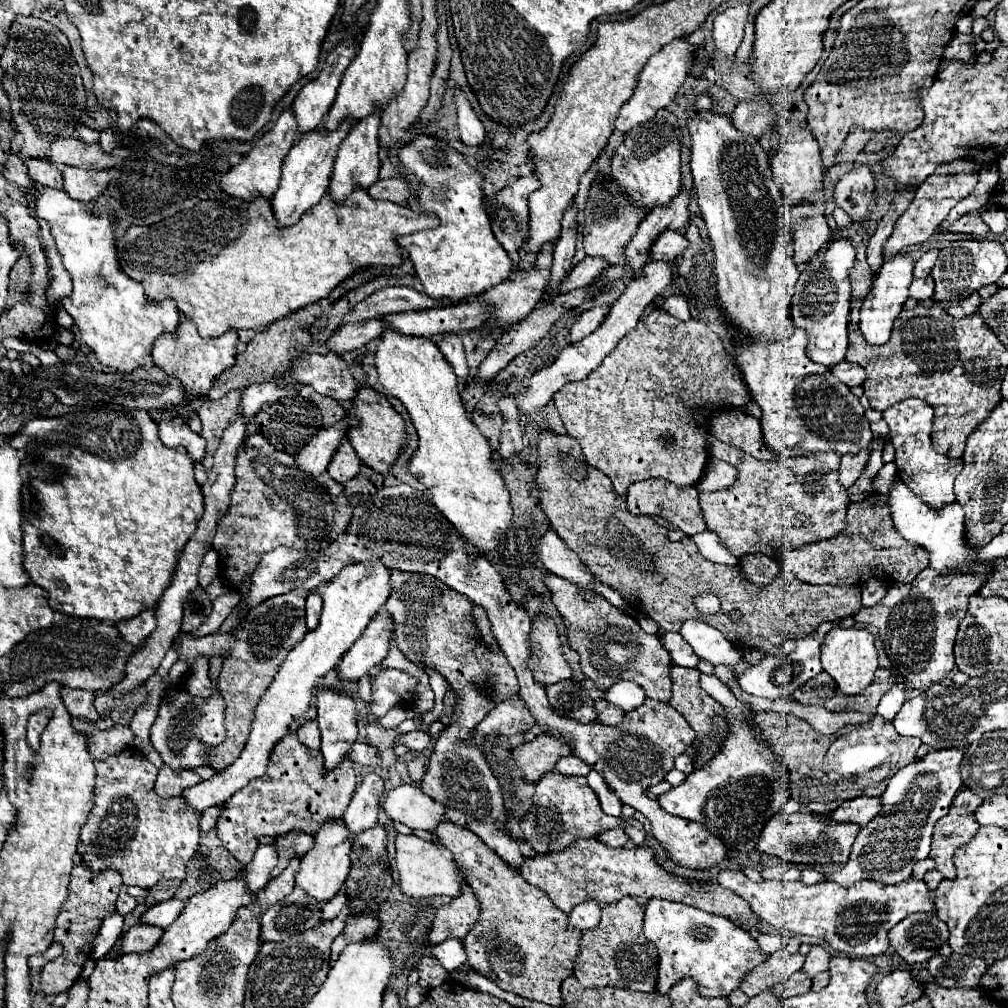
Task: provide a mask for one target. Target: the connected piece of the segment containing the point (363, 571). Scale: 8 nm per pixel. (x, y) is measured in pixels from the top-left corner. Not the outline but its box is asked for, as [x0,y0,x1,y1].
[182,557,392,813]

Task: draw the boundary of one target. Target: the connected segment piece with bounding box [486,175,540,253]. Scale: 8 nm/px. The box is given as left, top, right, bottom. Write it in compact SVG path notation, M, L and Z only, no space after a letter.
M534 175L518 177L512 185L498 191L486 205L494 237L512 253L518 251L528 235L528 195L540 187Z

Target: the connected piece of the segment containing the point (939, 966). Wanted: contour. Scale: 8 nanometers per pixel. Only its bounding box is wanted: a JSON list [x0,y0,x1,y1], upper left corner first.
[926,953,986,987]

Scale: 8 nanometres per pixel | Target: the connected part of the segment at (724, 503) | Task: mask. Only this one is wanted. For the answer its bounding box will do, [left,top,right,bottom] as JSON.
[700,433,850,561]

